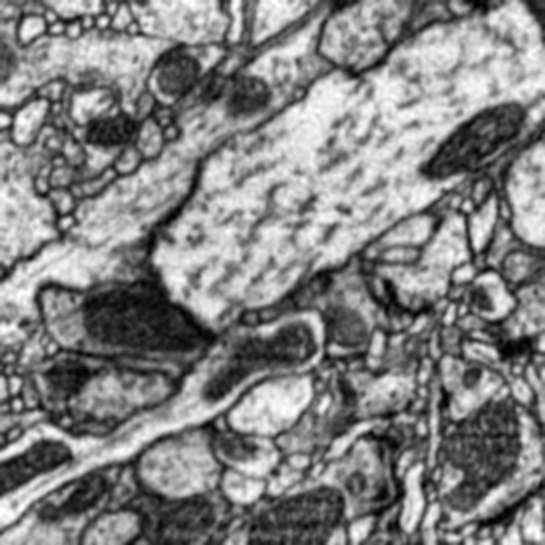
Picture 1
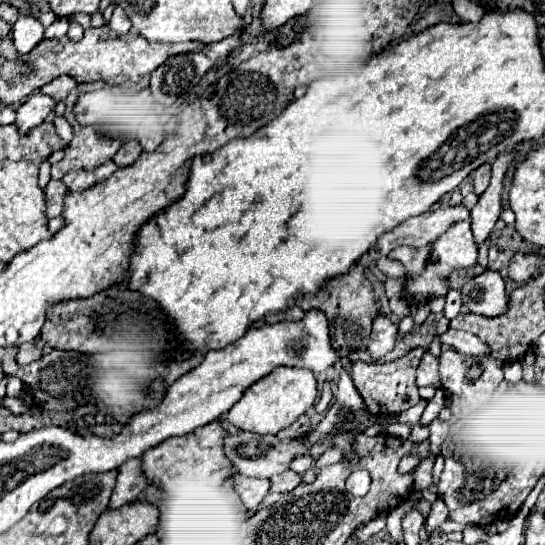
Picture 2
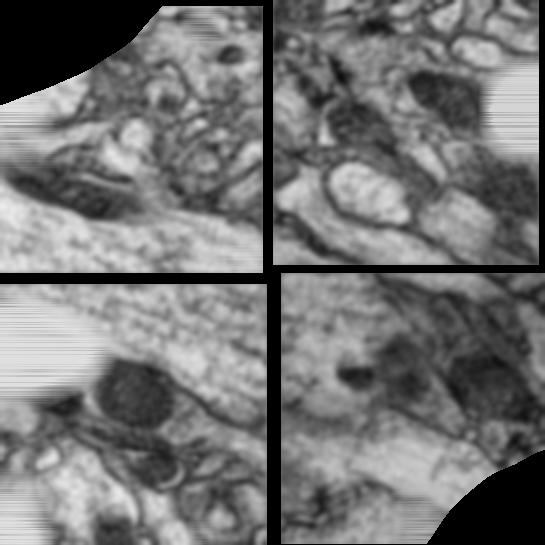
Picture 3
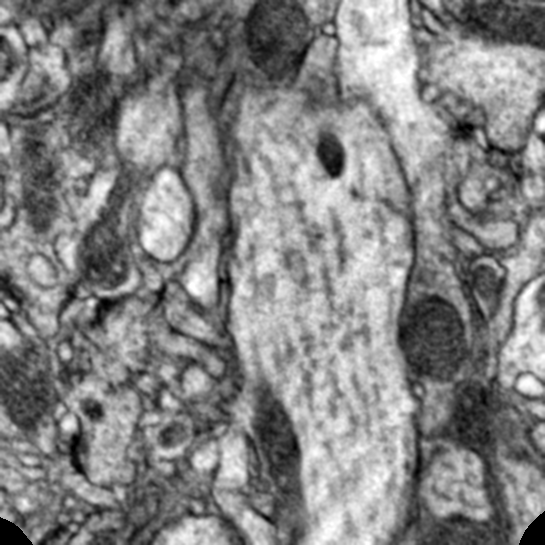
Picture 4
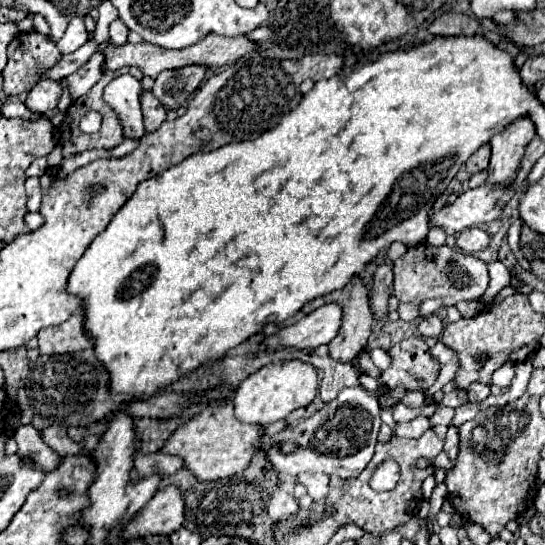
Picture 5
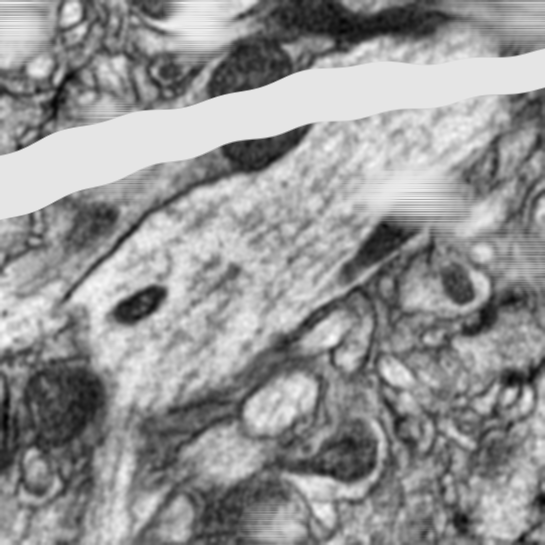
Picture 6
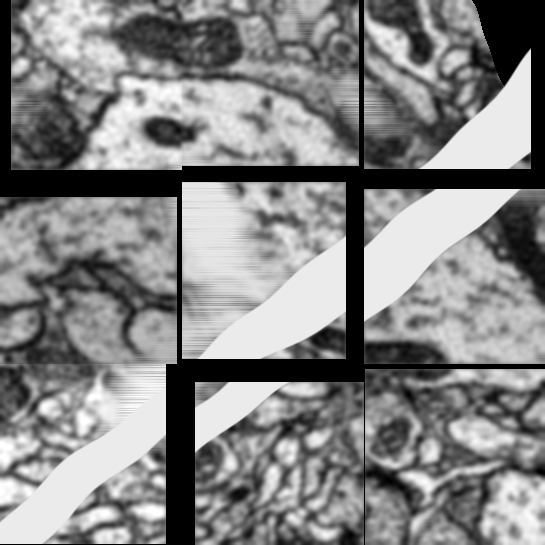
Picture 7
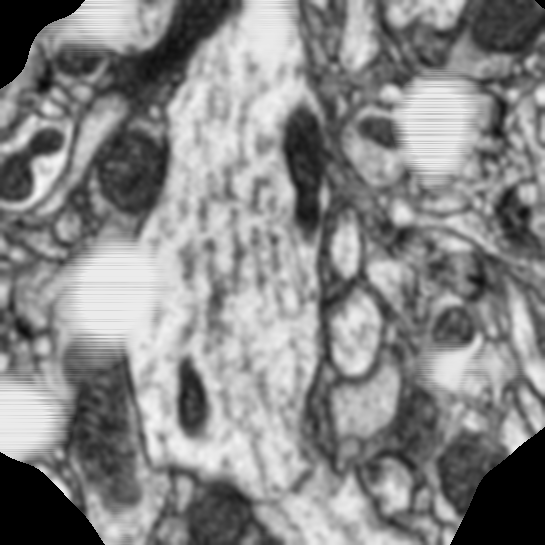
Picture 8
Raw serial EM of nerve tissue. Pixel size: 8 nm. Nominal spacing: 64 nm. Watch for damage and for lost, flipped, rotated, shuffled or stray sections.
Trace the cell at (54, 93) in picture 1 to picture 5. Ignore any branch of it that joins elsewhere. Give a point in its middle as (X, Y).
(84, 80)

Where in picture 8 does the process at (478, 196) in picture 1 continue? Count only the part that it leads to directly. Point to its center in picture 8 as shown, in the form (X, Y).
(315, 24)

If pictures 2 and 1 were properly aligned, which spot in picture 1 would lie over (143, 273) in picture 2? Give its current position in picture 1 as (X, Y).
(143, 273)

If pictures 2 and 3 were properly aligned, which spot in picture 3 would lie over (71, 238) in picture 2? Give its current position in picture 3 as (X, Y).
(361, 459)

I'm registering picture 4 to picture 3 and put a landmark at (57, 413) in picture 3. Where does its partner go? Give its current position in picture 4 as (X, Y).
(485, 398)

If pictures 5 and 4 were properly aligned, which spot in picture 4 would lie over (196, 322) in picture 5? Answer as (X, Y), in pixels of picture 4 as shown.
(267, 181)

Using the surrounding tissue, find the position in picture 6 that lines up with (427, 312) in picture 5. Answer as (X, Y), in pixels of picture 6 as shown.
(430, 325)

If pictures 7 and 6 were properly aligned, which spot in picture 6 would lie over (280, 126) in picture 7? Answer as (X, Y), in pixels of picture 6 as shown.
(206, 216)

